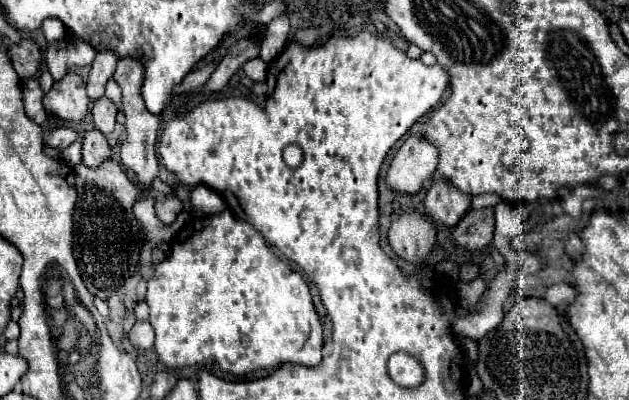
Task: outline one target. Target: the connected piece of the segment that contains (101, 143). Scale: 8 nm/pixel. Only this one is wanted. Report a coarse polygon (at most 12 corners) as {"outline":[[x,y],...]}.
{"outline":[[99,131],[84,135],[81,163],[95,169],[111,159],[111,147]]}

